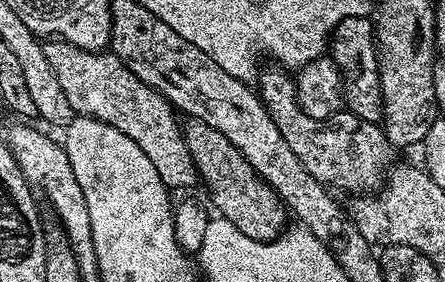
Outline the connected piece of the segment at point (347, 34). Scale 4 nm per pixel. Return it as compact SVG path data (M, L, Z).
M366 16L345 18L333 33L333 63L345 77L346 107L362 120L379 124L383 118L383 82L379 73L377 28Z

